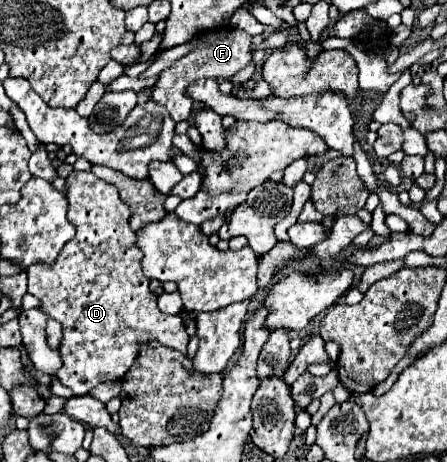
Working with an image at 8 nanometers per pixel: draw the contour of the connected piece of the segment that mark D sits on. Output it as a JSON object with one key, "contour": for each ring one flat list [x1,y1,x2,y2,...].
{"contour":[[71,172,65,180,65,196,69,200,67,218,77,228,77,234,63,246,53,264,35,262,27,268,27,276,29,294,39,298,41,308,63,326,63,340,59,346,63,366,57,370,57,376,75,396,83,396,99,382,121,380,133,364,139,344,157,340,163,346,187,352,189,336,179,316,163,314,157,308,157,296,151,294,149,280,141,274,141,252,133,242,133,230,129,226,131,210,119,198,117,188,99,180,93,172]]}

